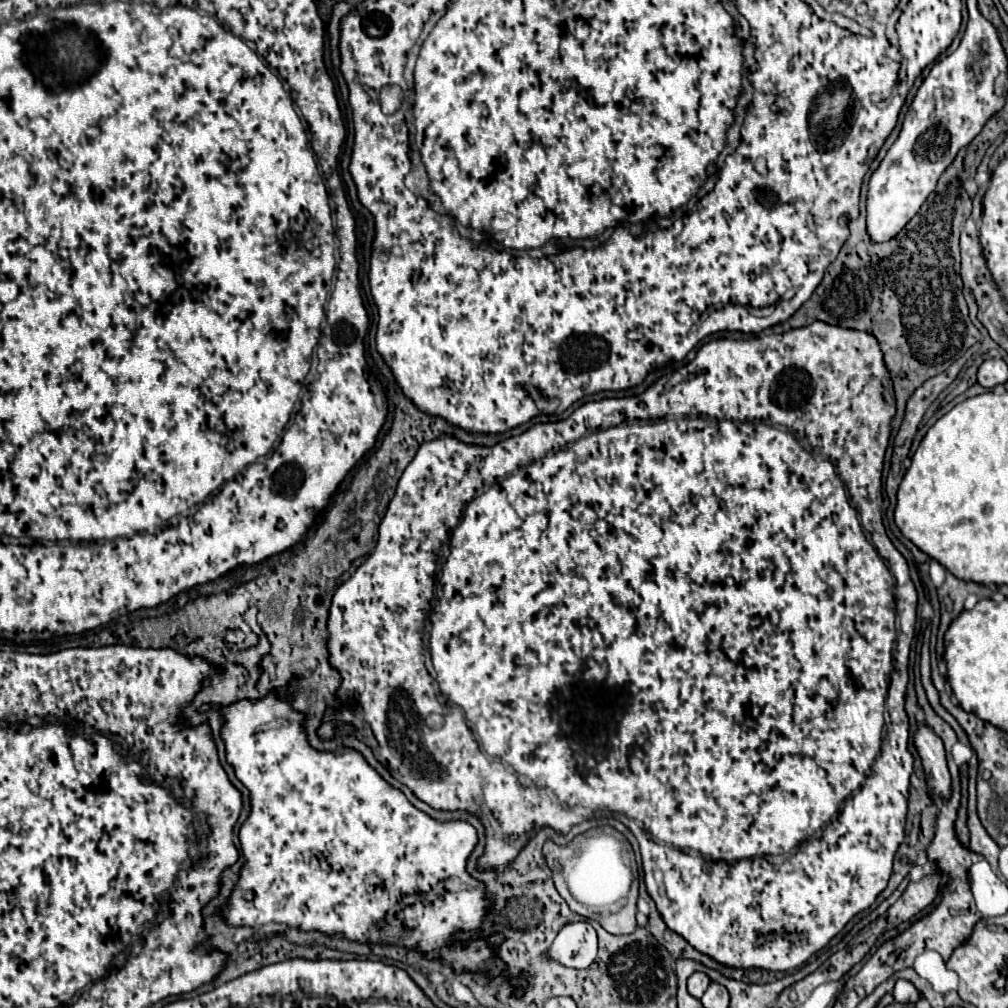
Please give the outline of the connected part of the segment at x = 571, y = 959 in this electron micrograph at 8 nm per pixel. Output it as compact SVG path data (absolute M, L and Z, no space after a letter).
M582 922L580 930L562 930L546 956L570 968L588 968L596 960L598 938L590 922Z

